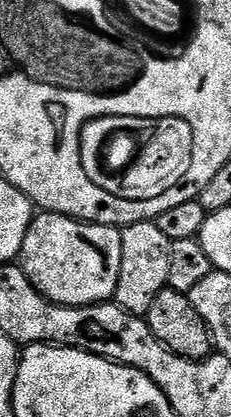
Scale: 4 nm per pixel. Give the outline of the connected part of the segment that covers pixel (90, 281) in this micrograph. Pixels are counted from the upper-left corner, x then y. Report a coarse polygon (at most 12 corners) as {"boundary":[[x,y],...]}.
{"boundary":[[39,211],[20,267],[51,304],[104,304],[121,231]]}

